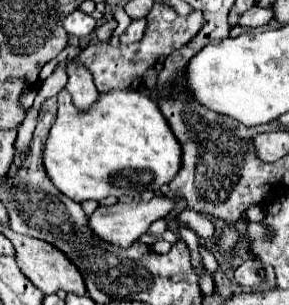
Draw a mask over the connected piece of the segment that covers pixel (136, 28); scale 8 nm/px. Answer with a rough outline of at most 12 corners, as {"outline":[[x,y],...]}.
{"outline":[[145,19],[131,21],[119,41],[125,45],[139,41],[145,33]]}

